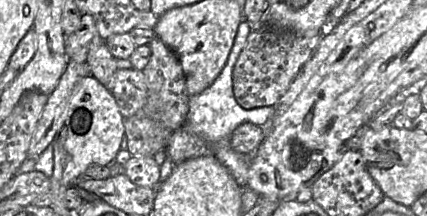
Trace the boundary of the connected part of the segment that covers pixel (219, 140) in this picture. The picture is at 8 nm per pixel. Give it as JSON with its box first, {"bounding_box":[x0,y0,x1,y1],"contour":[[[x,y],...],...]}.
{"bounding_box":[187,19,275,191],"contour":[[[243,19],[238,26],[235,40],[224,68],[212,85],[202,93],[190,97],[190,109],[187,116],[187,126],[189,126],[189,129],[211,145],[213,148],[213,156],[229,170],[241,188],[241,191],[243,191],[243,188],[248,188],[249,165],[246,162],[244,154],[236,153],[231,148],[229,143],[230,136],[234,129],[242,123],[253,123],[263,127],[275,113],[274,106],[245,109],[238,104],[233,93],[234,66],[246,44],[250,31],[250,22]]]}

